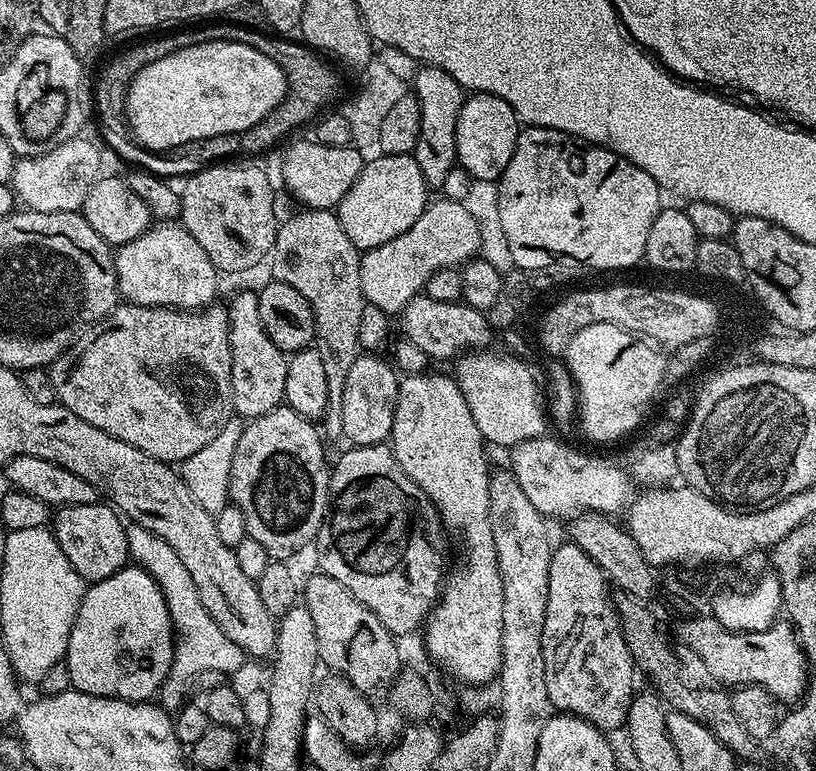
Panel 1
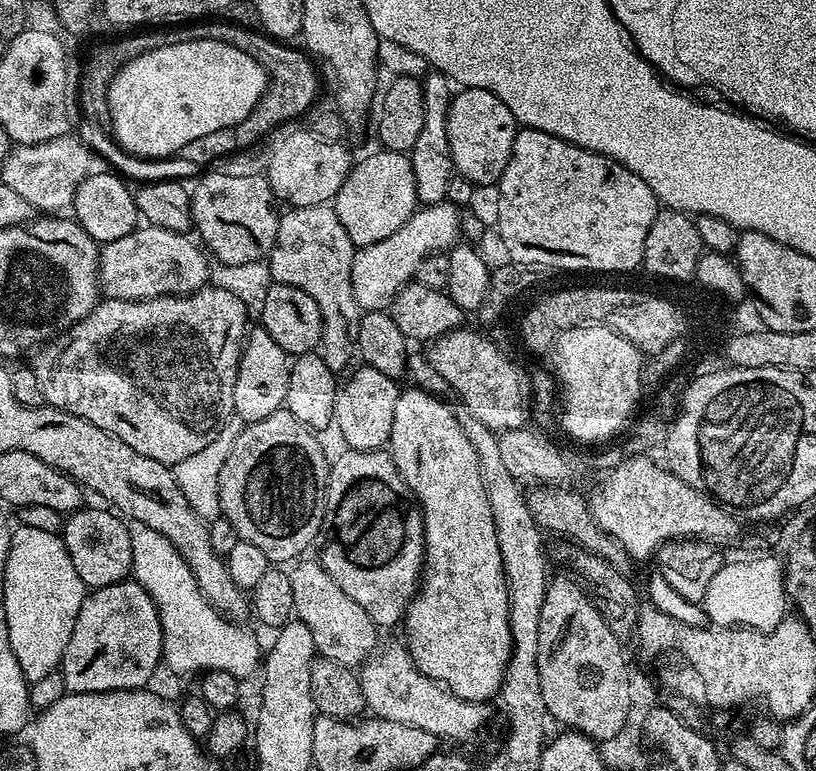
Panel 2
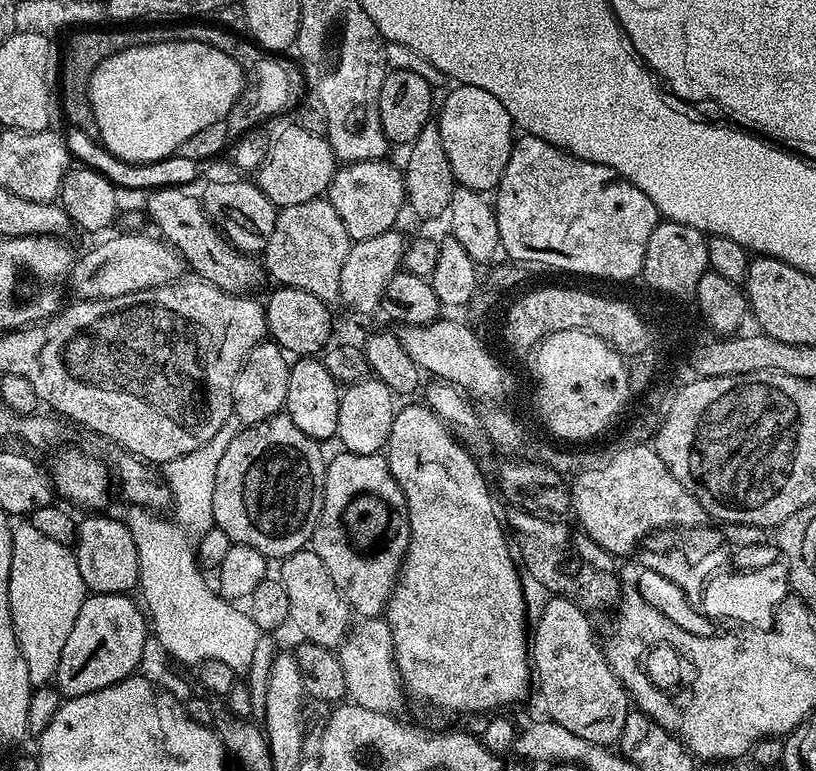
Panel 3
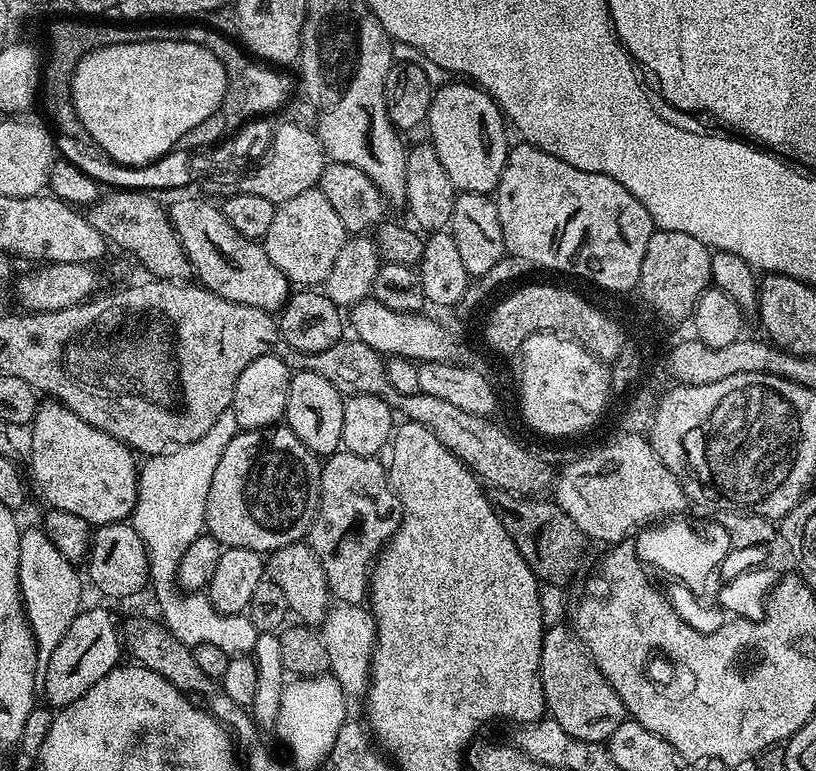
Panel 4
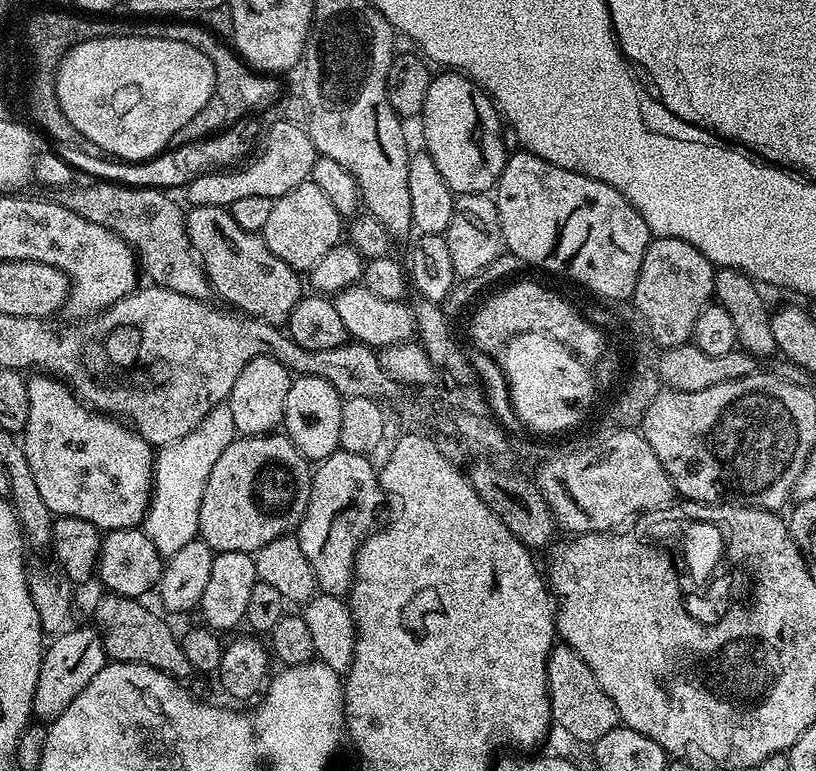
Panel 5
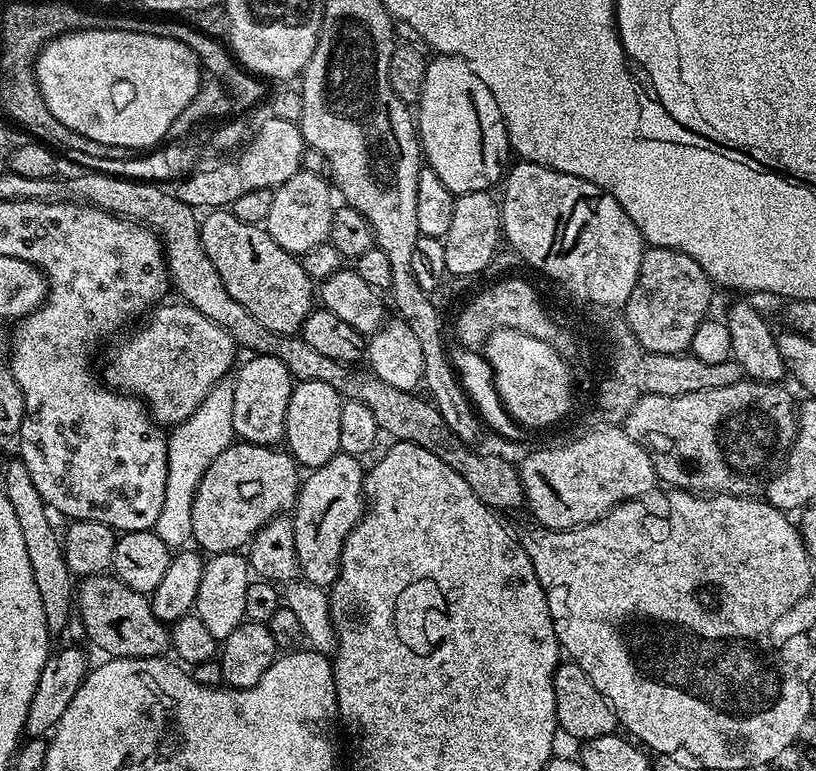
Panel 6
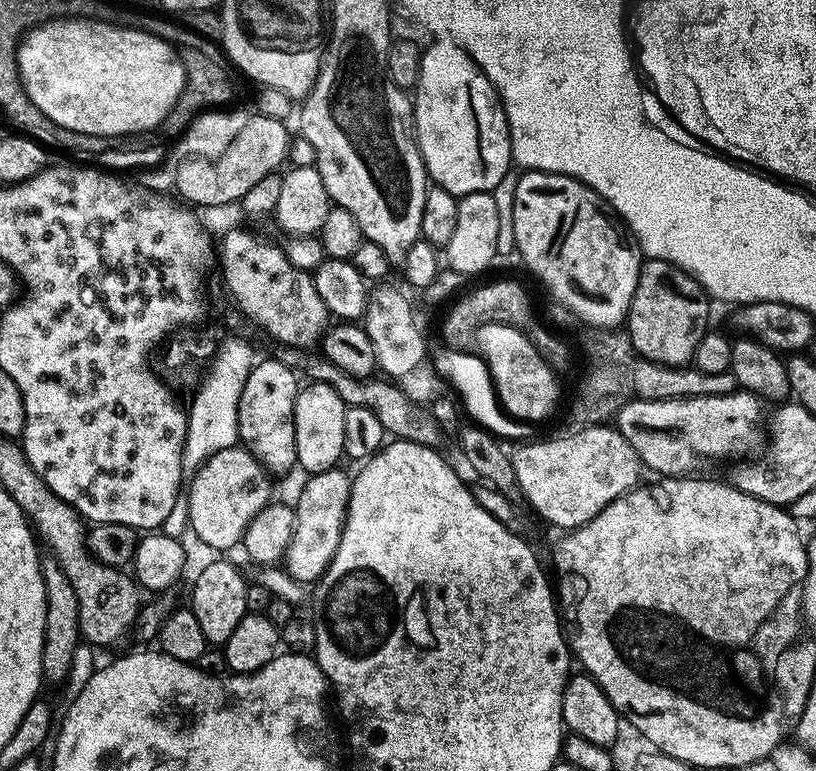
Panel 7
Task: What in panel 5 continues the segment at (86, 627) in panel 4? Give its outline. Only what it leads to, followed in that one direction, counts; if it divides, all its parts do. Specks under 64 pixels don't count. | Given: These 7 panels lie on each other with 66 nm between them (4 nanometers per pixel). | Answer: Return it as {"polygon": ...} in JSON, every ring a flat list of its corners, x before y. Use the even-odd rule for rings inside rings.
{"polygon":[[95,627,72,628,61,631,55,637,56,641,49,643,44,649,44,657,38,670,38,682,32,699,32,715,37,721,51,722,55,720,86,686,102,670,106,663,104,638]]}

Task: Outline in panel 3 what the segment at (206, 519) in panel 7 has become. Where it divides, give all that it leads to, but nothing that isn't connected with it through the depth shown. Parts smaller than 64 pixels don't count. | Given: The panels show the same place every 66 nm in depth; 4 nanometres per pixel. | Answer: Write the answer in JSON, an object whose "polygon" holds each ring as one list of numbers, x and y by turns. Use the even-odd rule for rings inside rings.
{"polygon":[[277,414,257,424,241,427,240,433,237,434,237,437,227,447,226,454,219,459,218,472,215,475,214,481,213,522,215,527,222,529,232,539,233,544,254,546,254,550,258,550,261,554,269,558,283,558,301,551,307,545,304,543,307,540,309,543,315,537,316,526,320,523,320,515,324,509,326,455,324,456,324,452,320,448,323,447,317,441,311,440,306,434,302,434,302,430,298,430,298,426,294,426,294,422,286,414]]}

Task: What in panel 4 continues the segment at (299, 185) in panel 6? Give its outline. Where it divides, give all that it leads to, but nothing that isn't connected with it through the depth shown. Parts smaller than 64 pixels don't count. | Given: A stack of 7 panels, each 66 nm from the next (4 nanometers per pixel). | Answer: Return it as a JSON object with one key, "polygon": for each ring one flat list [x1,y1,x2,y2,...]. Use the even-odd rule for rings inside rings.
{"polygon":[[314,187,277,207,274,222,270,222,270,230,266,230,262,243,270,262,274,262,293,285,320,286,330,274,330,266,334,266,334,258,338,258,345,239,346,233,334,206,326,202,326,194,322,194,319,187]]}

